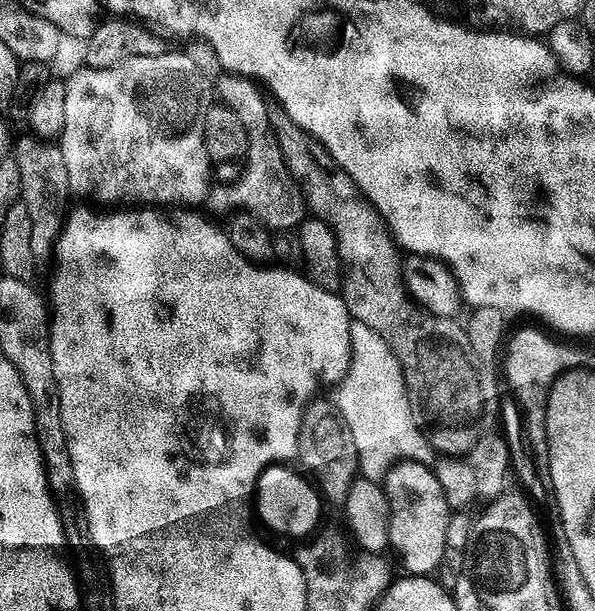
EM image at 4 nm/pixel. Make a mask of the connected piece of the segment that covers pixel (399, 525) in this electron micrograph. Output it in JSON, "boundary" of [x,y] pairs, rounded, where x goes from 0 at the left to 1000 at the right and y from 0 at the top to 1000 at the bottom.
{"boundary":[[[674,753],[664,763],[661,763],[657,769],[652,771],[652,776],[647,777],[645,782],[645,799],[649,802],[649,810],[652,813],[654,830],[655,830],[654,894],[657,895],[657,900],[662,899],[666,902],[674,921],[681,928],[677,933],[681,936],[686,936],[687,939],[696,939],[696,941],[723,941],[734,933],[736,926],[739,925],[745,915],[745,905],[748,902],[748,892],[750,892],[748,889],[750,869],[756,861],[756,849],[760,845],[760,833],[751,820],[748,804],[745,802],[745,797],[736,784],[734,773],[728,766],[719,768],[718,764],[719,764],[718,759],[713,759],[704,753]]]}

